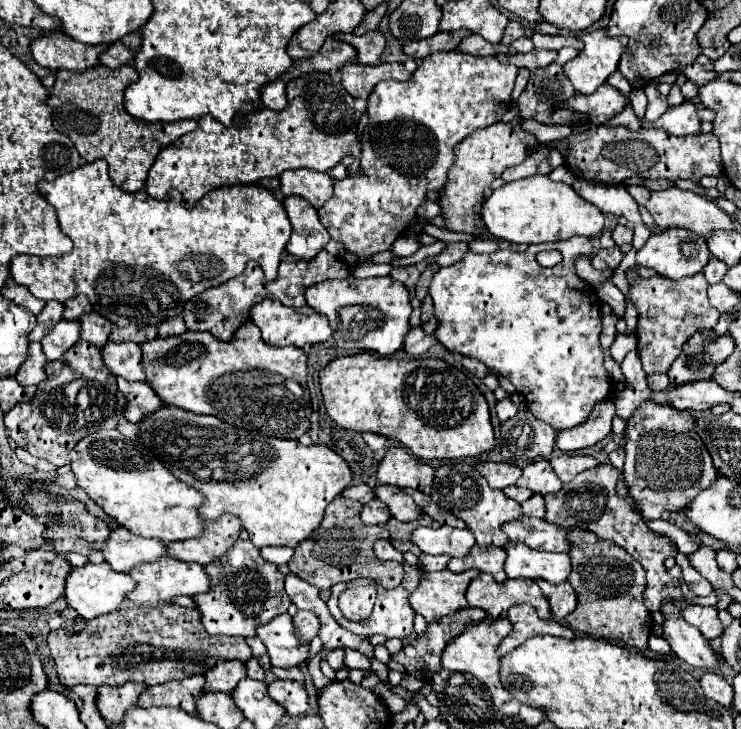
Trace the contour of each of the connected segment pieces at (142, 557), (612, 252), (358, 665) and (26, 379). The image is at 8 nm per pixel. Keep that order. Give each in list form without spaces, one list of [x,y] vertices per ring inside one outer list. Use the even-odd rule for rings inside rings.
[[[119,528],[119,530],[111,532],[111,536],[107,540],[107,548],[103,548],[103,556],[115,572],[127,574],[137,564],[155,562],[155,560],[167,556],[167,542],[135,536],[133,532]]]
[[[615,246],[615,248],[609,248],[609,250],[599,250],[597,254],[595,254],[595,258],[591,260],[591,264],[597,268],[597,270],[615,270],[617,266],[619,266],[619,262],[621,262],[621,258],[623,258],[623,254],[621,254],[621,250]]]
[[[347,648],[345,650],[345,666],[349,669],[362,669],[367,671],[371,668],[371,662],[359,650]]]
[[[31,342],[29,344],[29,358],[23,362],[23,366],[19,368],[17,372],[17,380],[19,384],[23,386],[31,386],[31,384],[41,384],[43,380],[47,380],[47,372],[45,372],[45,366],[47,366],[47,358],[43,354],[43,348],[39,342]]]

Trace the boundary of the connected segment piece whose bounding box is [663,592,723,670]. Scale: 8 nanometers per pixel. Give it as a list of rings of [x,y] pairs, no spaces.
[[[711,592],[705,598],[683,598],[683,600],[679,600],[679,604],[665,604],[663,614],[665,614],[667,622],[663,624],[663,638],[669,642],[675,656],[685,660],[687,664],[697,666],[697,668],[707,668],[707,670],[717,668],[719,664],[723,664],[723,658],[713,650],[711,642],[705,640],[703,634],[695,626],[687,624],[685,620],[679,618],[681,604],[685,604],[685,602],[717,604],[717,594]]]

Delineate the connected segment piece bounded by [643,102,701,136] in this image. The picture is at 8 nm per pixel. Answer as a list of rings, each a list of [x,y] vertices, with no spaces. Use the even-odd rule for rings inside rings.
[[[683,102],[681,106],[669,108],[659,120],[655,122],[645,122],[643,126],[647,128],[663,128],[667,132],[671,132],[673,136],[687,136],[687,134],[697,134],[699,130],[699,116],[697,116],[697,108],[691,102]]]

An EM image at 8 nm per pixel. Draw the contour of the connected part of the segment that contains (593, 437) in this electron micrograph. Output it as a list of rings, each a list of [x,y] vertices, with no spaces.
[[[603,402],[597,404],[591,420],[581,424],[579,428],[571,428],[567,432],[557,434],[557,448],[561,452],[575,452],[587,446],[593,446],[611,434],[611,422],[615,418],[615,404]]]

